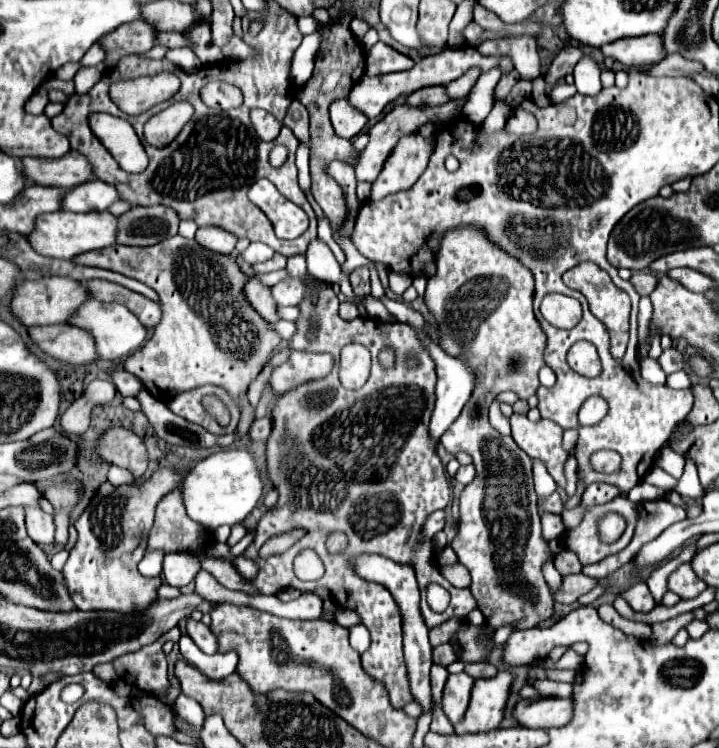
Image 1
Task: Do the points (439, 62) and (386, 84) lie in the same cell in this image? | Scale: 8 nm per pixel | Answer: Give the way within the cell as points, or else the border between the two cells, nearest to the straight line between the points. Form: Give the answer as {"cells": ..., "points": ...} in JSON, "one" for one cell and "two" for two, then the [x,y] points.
{"cells":"one","points":[[432,76],[402,81]]}

